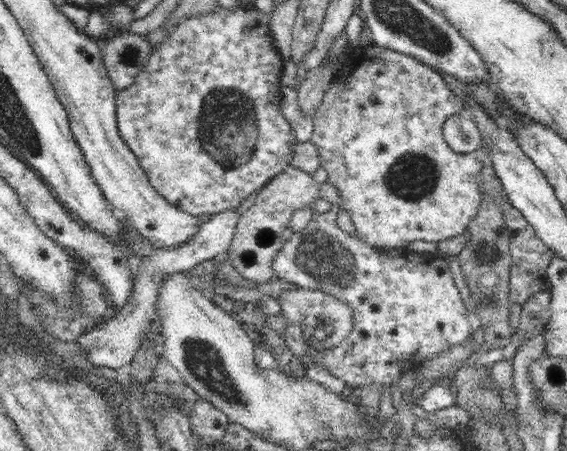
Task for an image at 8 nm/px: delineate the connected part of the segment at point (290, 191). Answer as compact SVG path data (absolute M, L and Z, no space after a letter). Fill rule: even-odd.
M286 166L278 176L274 176L262 190L256 194L256 202L252 208L248 208L236 226L232 244L228 248L232 266L246 278L256 284L266 284L276 272L274 272L274 258L280 252L284 240L284 232L290 226L292 214L304 208L312 208L314 202L320 200L320 188L312 174L306 174L304 170L296 166Z

